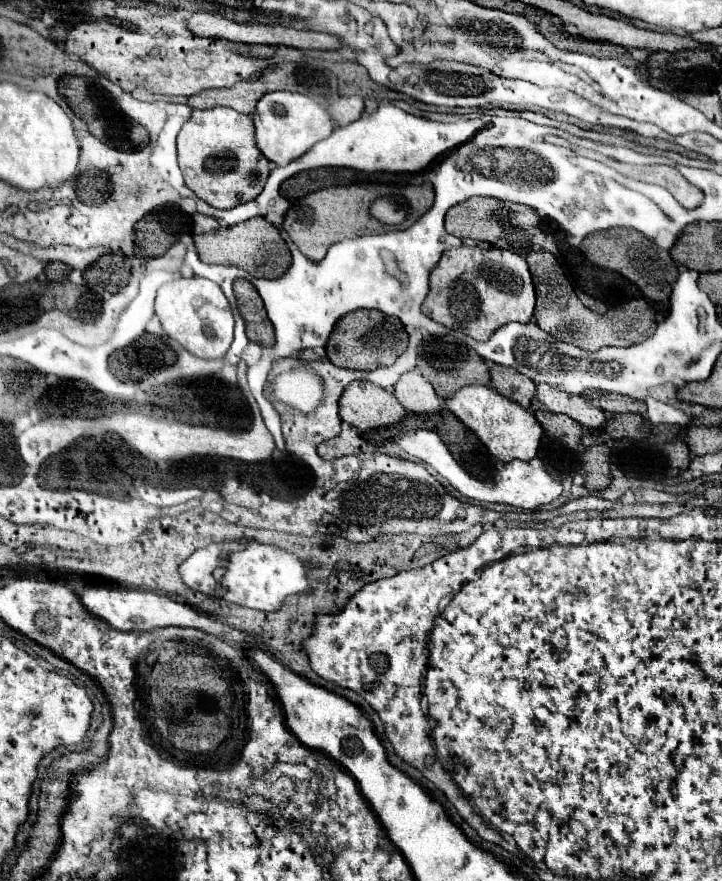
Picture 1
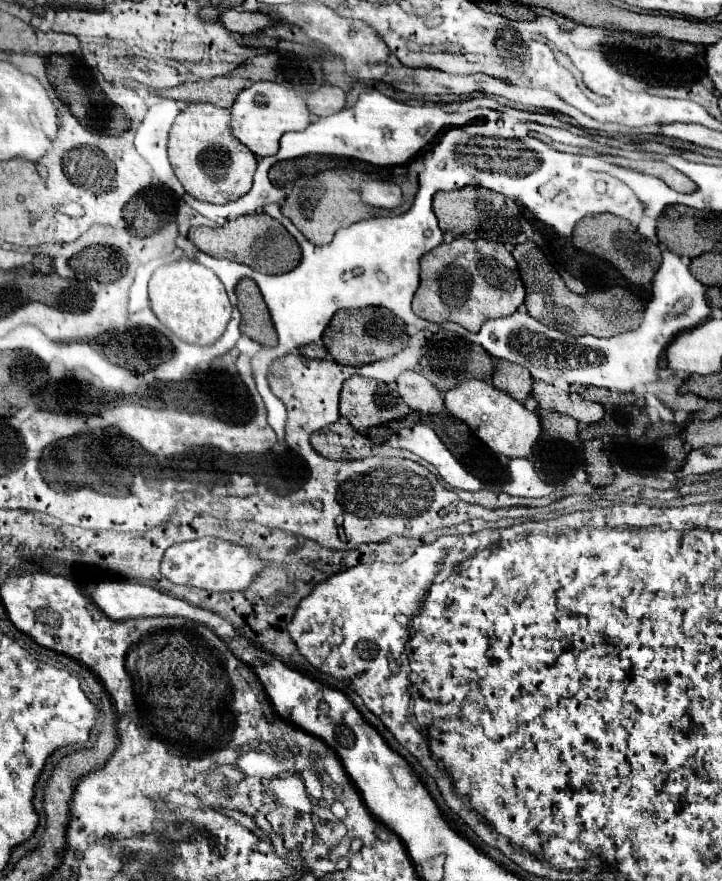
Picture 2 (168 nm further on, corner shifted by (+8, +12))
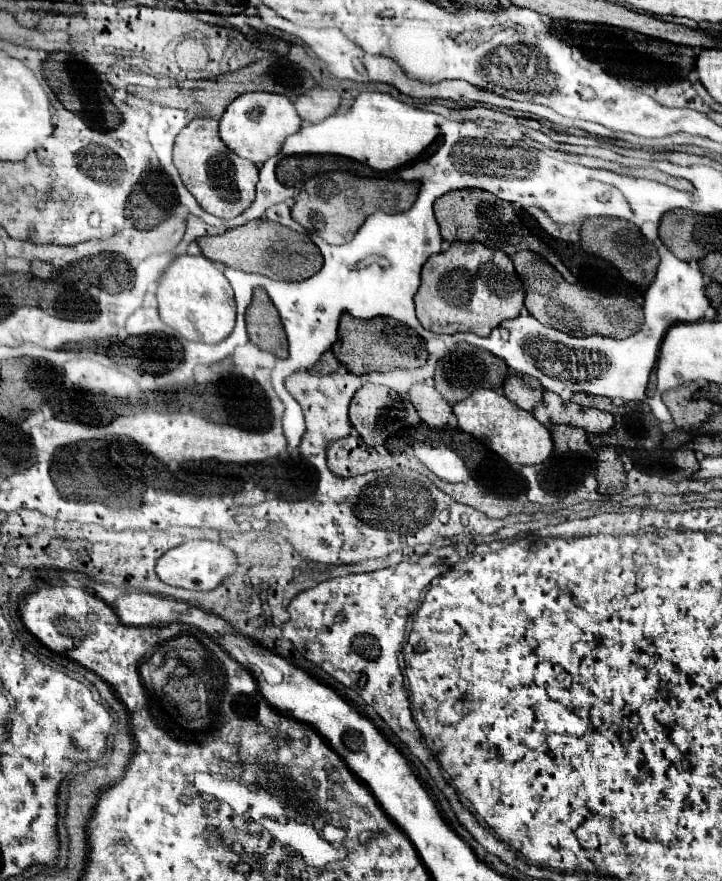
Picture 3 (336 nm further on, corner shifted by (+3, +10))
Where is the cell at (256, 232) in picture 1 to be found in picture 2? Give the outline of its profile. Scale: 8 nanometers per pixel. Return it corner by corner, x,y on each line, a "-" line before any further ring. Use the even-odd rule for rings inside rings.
268,214
238,216
236,220
230,220
218,228
196,226
196,228
190,228
188,238
194,242
198,250
202,250
208,256
234,260
264,274
284,274
300,262
300,246
286,232
286,228
278,220
270,218

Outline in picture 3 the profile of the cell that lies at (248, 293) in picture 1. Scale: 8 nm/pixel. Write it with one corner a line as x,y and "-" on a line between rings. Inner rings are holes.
257,288
253,294
253,302
245,312
247,332
255,346
275,354
277,358
287,358
287,336
281,326
281,318
271,298
263,288

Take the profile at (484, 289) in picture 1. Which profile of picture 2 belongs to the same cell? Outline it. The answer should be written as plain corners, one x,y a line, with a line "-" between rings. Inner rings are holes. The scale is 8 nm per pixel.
460,236
424,254
420,268
420,288
414,294
412,310
430,322
450,320
470,332
478,332
486,320
514,314
524,302
526,290
516,260
500,242

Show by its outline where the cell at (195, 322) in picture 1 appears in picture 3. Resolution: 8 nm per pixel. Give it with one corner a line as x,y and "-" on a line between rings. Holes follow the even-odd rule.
203,254
177,256
163,272
157,290
161,320
193,342
217,344
225,340
235,326
235,298
225,274

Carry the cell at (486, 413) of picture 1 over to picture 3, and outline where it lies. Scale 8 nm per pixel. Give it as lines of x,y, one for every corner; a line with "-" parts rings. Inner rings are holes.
479,388
469,398
455,404
453,412
463,432
489,444
489,448
509,464
541,464
553,452
551,432
541,422
537,422
531,412
517,408
513,402
491,388

